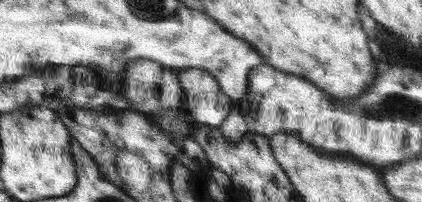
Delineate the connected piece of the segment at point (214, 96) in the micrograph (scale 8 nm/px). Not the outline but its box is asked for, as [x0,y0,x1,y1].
[177,68,232,127]

